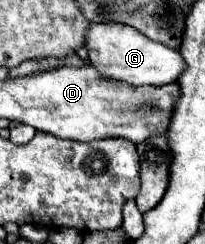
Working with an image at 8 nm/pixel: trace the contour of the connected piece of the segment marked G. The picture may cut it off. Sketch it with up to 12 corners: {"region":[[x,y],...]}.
{"region":[[89,24],[85,48],[99,74],[163,86],[183,58],[123,24]]}

